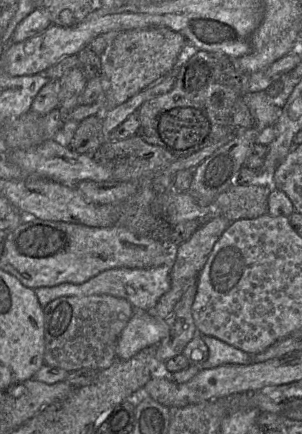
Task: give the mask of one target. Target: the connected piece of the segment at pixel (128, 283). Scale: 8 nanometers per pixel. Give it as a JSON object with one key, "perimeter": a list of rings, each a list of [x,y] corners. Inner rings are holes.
{"perimeter":[[[175,253],[169,254],[165,264],[154,268],[112,268],[90,278],[84,283],[62,283],[54,287],[34,289],[37,299],[44,308],[51,301],[65,296],[112,295],[128,300],[135,310],[152,311],[158,300],[171,287],[170,272],[175,261]]]}

